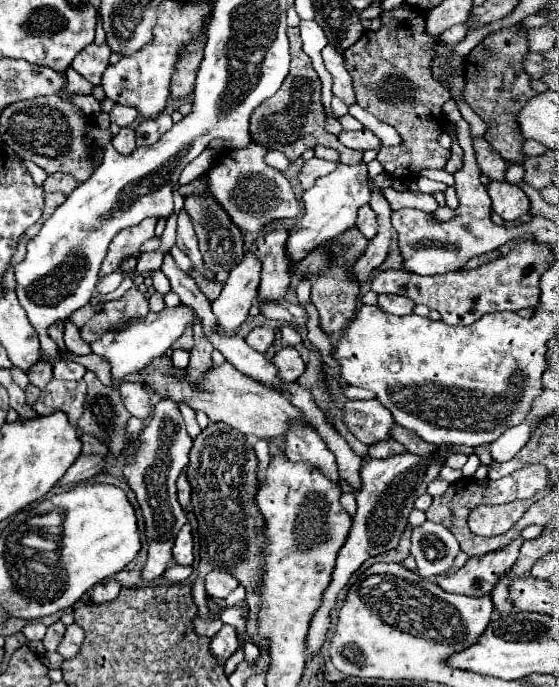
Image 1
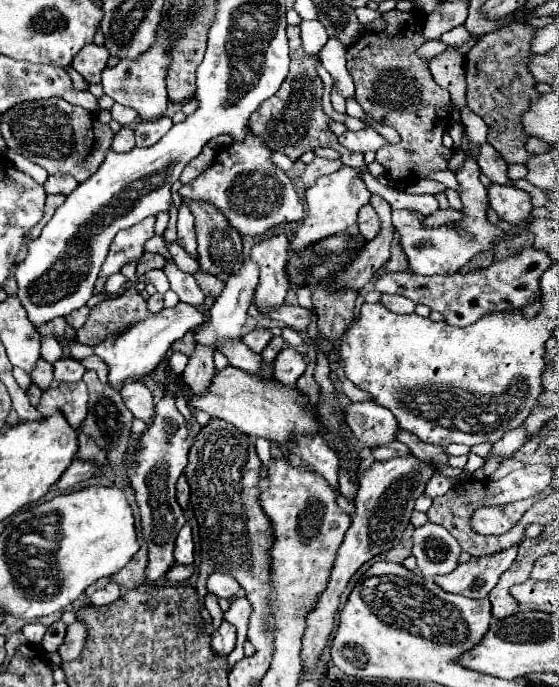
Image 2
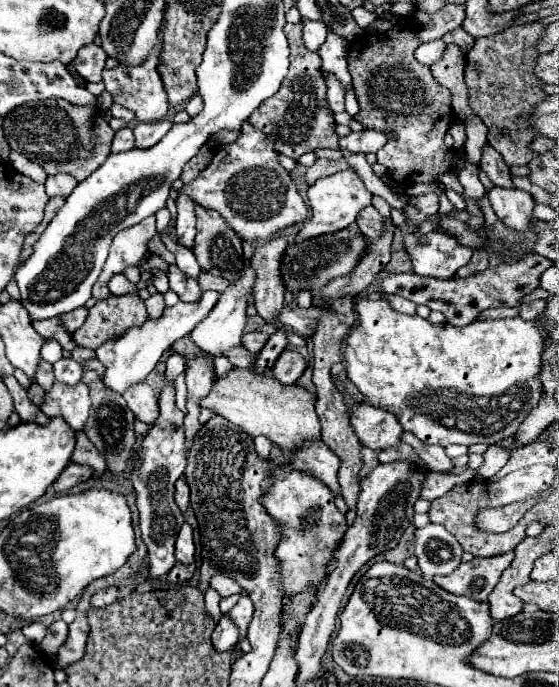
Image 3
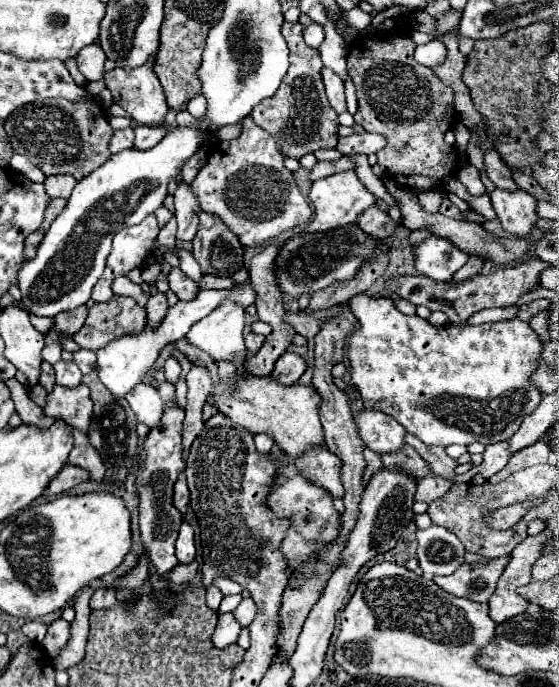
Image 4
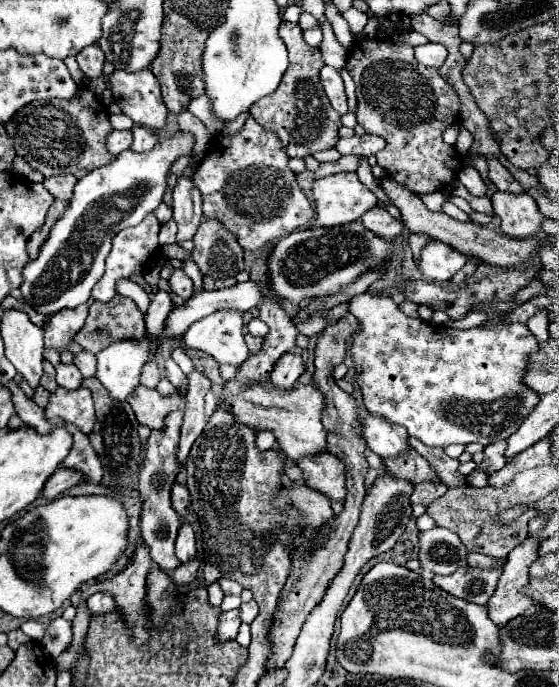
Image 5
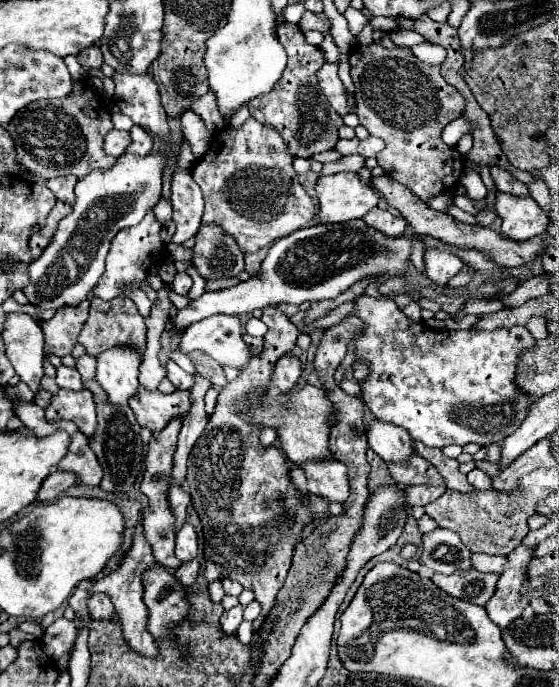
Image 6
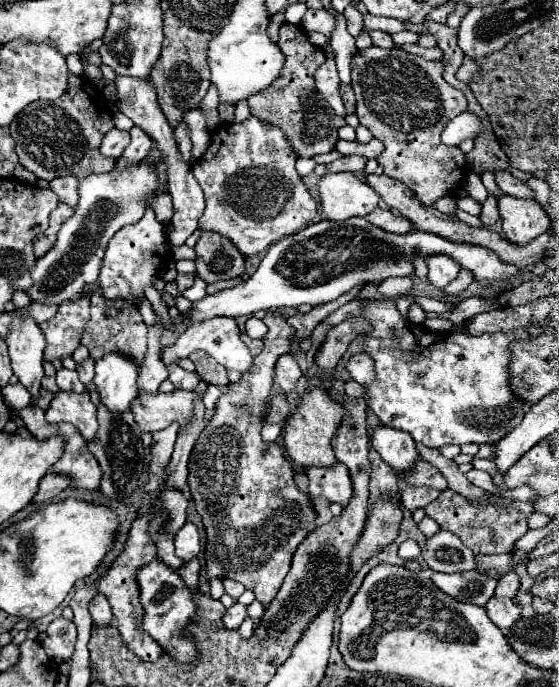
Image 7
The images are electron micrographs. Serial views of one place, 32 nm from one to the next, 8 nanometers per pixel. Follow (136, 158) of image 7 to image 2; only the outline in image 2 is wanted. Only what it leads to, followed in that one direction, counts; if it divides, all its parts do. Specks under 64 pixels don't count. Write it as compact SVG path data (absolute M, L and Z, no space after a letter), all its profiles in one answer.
M162 116L154 121L141 121L134 128L136 132L136 146L138 148L148 148L152 144L156 144L160 140L160 136L164 136L170 128L172 128L172 120L168 116Z

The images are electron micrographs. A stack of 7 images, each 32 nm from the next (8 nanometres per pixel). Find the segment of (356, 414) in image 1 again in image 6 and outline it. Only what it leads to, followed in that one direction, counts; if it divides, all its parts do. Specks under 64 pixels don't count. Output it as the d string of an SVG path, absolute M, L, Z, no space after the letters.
M374 420L368 426L368 444L370 448L384 460L394 464L406 464L414 456L412 438L406 430L398 426L388 426L386 422Z

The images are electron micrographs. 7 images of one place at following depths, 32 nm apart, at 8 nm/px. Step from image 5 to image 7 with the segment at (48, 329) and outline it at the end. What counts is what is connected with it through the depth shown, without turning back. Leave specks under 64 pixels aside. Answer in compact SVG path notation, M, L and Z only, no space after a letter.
M86 296L78 300L66 300L64 304L60 304L56 316L40 324L40 330L46 336L44 360L52 362L70 358L74 350L80 346L88 320L90 300Z

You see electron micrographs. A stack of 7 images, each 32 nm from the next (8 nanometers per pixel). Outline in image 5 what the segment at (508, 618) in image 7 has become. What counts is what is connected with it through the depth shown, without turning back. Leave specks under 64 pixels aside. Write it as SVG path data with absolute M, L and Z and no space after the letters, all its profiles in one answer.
M524 540L508 554L496 592L486 604L490 620L494 624L506 626L512 618L524 614L524 610L532 606L528 596L524 596L520 588L530 582L528 568L536 558L538 558L538 542L528 540Z

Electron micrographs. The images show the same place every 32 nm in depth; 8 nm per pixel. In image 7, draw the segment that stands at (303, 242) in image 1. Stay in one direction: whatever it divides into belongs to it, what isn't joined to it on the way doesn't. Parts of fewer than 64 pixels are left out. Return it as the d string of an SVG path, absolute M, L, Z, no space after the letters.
M352 172L324 176L318 190L322 198L322 218L326 220L366 216L380 202L380 196Z

